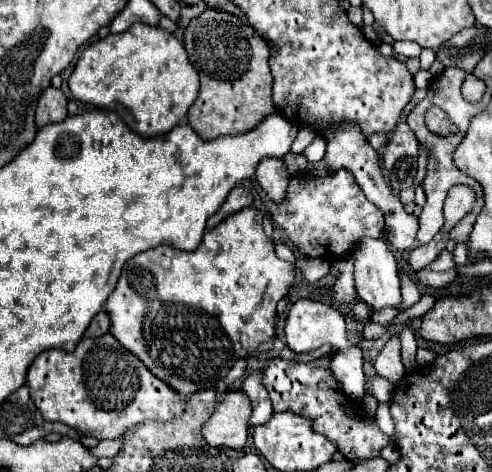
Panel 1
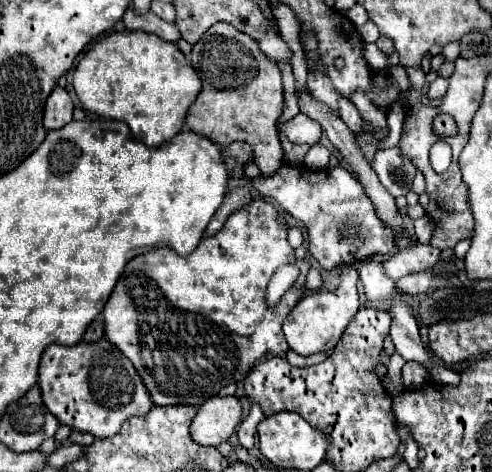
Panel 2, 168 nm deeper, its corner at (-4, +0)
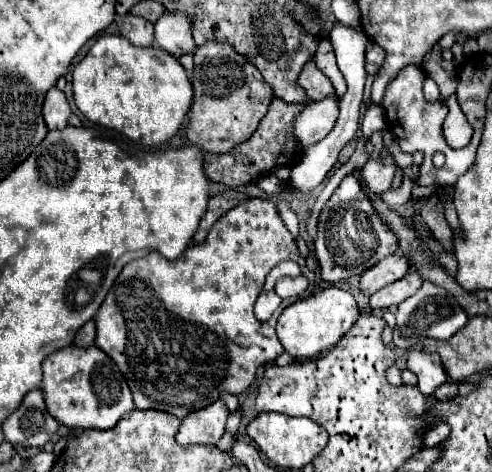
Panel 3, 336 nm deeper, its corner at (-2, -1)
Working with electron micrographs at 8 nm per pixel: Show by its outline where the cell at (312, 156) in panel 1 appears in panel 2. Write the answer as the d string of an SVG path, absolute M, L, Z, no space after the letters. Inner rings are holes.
M314 144L314 146L308 150L308 154L306 154L306 158L304 158L304 164L306 164L306 168L310 168L310 170L326 170L328 158L330 158L330 150L328 150L326 146L322 146L322 144Z

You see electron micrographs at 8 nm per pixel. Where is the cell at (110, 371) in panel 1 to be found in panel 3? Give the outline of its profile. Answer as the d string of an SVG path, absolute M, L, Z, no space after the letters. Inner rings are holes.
M68 345L60 351L48 355L42 363L44 367L44 401L48 413L62 425L70 429L112 429L122 415L128 415L134 409L132 393L116 363L100 351L100 347L92 345L80 349L76 345Z

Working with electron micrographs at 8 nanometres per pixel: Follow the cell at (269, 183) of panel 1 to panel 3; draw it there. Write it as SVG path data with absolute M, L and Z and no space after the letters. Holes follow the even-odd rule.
M204 43L194 51L194 103L188 121L188 141L208 153L226 153L246 141L266 115L274 97L260 71L240 55L232 43Z

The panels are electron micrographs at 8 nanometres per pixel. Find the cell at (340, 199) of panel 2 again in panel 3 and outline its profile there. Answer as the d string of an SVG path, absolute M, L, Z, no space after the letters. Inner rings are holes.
M346 175L318 217L314 253L320 263L320 277L328 283L338 283L348 277L362 275L374 263L388 255L394 255L396 251L398 241L394 233L378 219L358 179L354 175Z

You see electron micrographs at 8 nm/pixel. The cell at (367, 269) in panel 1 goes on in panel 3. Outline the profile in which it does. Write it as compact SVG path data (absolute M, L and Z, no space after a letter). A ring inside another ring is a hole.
M410 351L406 359L406 367L416 373L418 377L418 389L424 395L432 395L436 387L440 387L446 381L446 373L442 367L442 361L436 353L426 351Z

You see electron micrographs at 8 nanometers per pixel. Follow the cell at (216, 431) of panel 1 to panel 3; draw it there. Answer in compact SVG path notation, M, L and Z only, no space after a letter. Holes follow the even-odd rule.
M218 399L216 403L194 411L186 419L182 419L182 425L178 429L176 441L180 445L216 445L220 437L224 435L226 419L230 411L226 409L226 403Z

